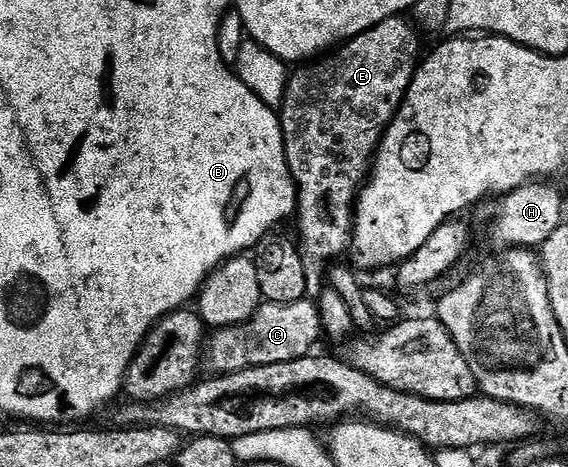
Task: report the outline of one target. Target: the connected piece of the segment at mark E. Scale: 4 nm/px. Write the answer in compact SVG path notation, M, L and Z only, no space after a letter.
M403 16L391 17L370 27L365 33L351 37L319 59L301 64L297 68L300 70L297 73L295 70L288 78L286 95L280 104L278 116L284 132L286 159L296 184L294 217L300 228L298 248L304 255L309 290L319 290L320 280L321 283L325 280L330 262L343 258L340 256L343 253L345 256L351 250L356 198L370 176L380 140L400 110L416 67L422 60L419 35L417 26L411 20Z

